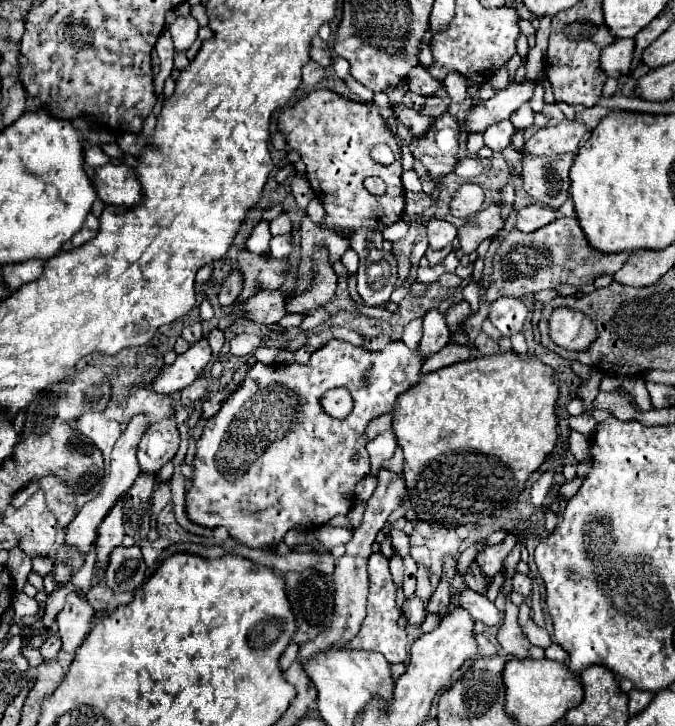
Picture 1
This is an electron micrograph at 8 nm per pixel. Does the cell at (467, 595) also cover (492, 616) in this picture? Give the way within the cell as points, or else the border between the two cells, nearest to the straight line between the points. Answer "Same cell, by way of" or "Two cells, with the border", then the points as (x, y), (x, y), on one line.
Same cell, by way of (480, 602)

